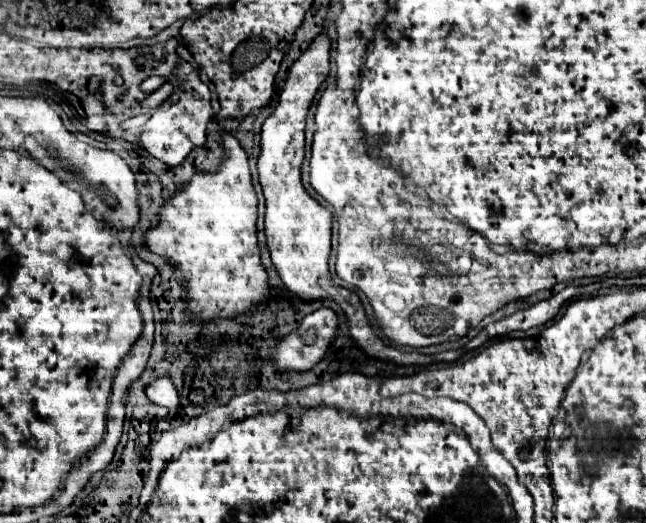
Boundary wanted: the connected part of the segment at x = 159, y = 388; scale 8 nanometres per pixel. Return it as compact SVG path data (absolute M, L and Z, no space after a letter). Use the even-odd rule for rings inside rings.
M158 378L150 386L146 386L146 396L154 404L164 406L172 412L176 412L176 408L178 408L178 392L176 392L174 384L168 378Z

